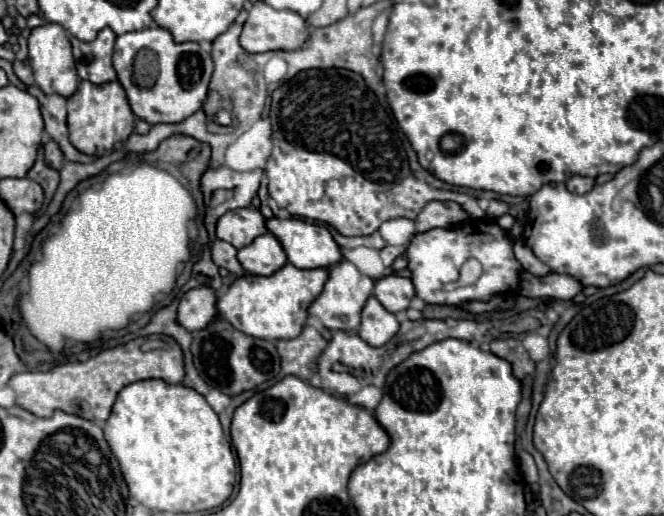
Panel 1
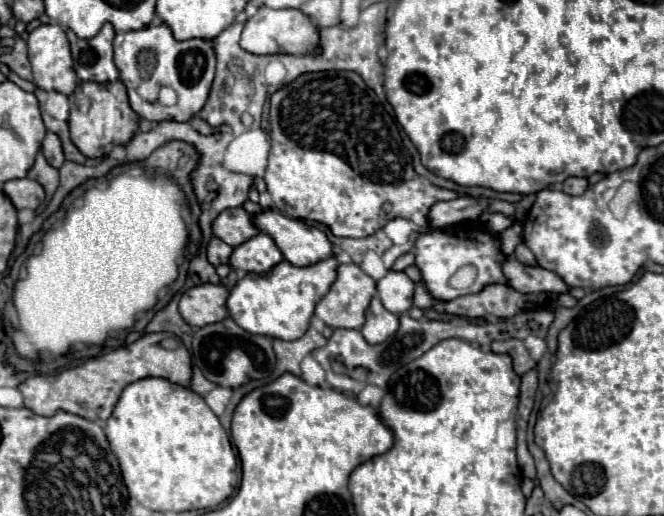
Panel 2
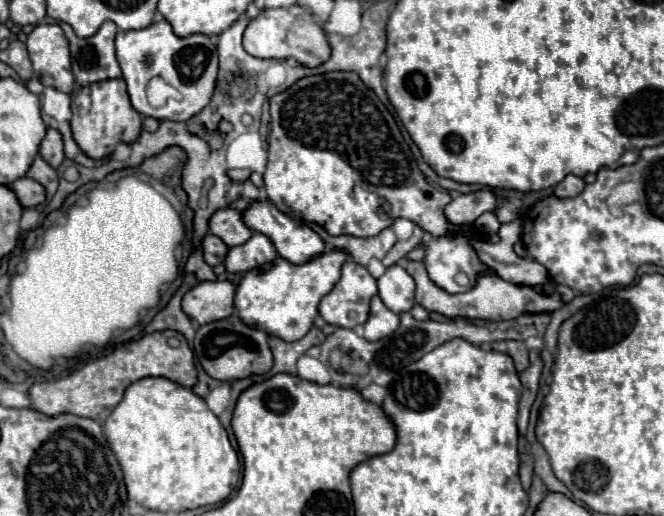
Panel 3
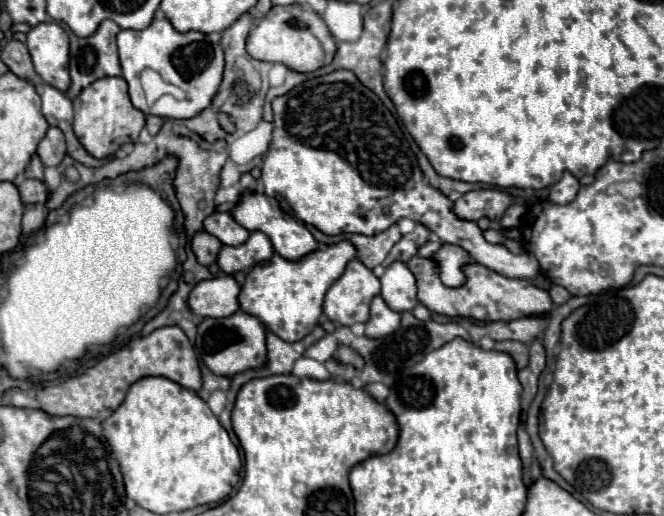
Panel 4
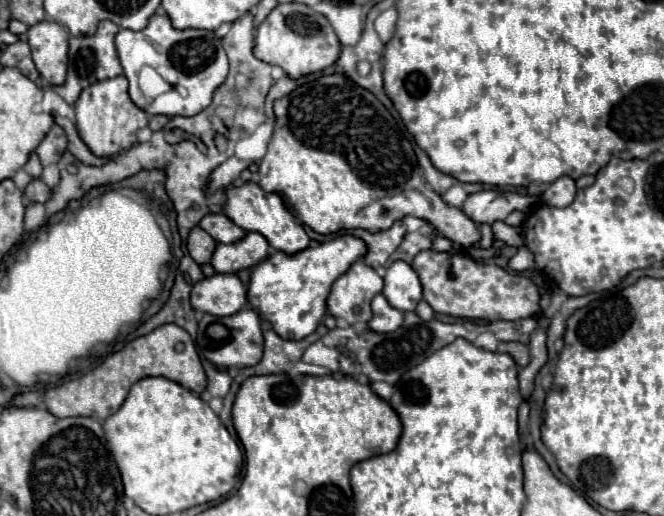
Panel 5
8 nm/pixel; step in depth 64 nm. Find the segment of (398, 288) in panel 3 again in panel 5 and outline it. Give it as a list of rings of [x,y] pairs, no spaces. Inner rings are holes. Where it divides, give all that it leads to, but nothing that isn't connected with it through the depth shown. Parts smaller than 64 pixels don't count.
[[[392,262],[384,276],[386,292],[382,292],[388,304],[400,312],[414,310],[416,304],[422,300],[420,296],[420,280],[412,266],[406,262]]]

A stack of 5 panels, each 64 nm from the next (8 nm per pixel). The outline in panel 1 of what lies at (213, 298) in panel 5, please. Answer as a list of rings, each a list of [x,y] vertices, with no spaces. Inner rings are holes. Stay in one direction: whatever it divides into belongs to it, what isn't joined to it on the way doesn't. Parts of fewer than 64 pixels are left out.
[[[200,286],[194,290],[188,290],[178,306],[176,322],[186,328],[188,332],[196,332],[200,328],[206,328],[212,320],[218,318],[216,312],[216,294],[208,286]]]

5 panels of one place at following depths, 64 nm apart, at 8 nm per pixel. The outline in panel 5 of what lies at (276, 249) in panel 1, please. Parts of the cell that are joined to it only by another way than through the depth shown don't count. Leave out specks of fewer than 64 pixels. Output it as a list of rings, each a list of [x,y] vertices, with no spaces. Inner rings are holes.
[[[248,232],[246,238],[234,244],[218,244],[212,266],[220,274],[240,272],[244,268],[252,268],[268,256],[268,240],[258,232]]]

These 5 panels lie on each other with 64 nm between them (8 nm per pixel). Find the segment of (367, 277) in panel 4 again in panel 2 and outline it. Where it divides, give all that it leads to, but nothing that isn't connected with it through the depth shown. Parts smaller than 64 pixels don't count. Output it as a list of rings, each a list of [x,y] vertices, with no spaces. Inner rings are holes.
[[[354,262],[350,264],[338,264],[336,268],[336,280],[326,292],[326,296],[316,304],[314,314],[324,320],[330,328],[360,328],[364,324],[364,312],[376,294],[376,282],[364,274]]]

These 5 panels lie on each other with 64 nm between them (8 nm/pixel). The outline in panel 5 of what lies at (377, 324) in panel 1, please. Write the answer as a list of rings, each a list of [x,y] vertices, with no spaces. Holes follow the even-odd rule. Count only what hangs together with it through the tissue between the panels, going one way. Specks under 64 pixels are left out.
[[[378,294],[372,300],[372,320],[368,322],[370,332],[380,332],[380,334],[394,332],[396,328],[400,328],[402,320],[404,320],[402,312],[392,308],[382,294]]]

